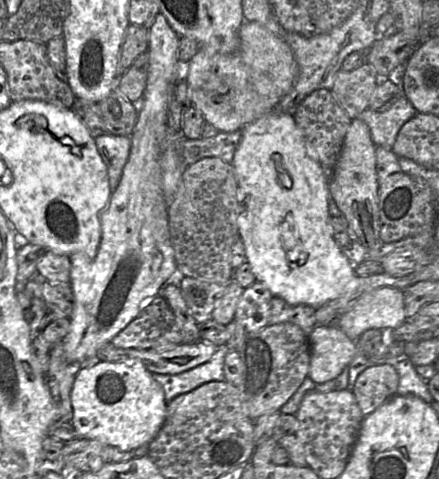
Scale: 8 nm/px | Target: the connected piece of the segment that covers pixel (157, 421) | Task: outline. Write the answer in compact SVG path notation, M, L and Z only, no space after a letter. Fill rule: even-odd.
M91 358L77 373L70 399L71 423L78 437L95 439L121 451L149 445L166 419L164 390L140 360L112 363Z

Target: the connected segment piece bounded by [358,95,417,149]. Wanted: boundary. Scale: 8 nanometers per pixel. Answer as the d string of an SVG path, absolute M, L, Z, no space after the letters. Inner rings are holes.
M401 95L386 111L377 112L368 108L358 116L358 119L367 124L376 146L392 149L401 127L416 114L417 111L411 102Z

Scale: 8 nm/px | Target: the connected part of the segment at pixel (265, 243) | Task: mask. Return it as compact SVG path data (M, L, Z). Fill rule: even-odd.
M271 111L255 121L247 124L241 130L241 139L234 153L231 165L237 180L236 198L239 204L244 203L243 210L237 217L238 235L243 240L246 253L246 262L249 263L257 281L263 283L272 293L284 299L290 305L309 305L319 307L340 297L346 285L355 278L355 265L341 252L333 238L333 229L330 224L329 181L320 164L311 158L307 151L306 142L301 130L296 125L293 115Z

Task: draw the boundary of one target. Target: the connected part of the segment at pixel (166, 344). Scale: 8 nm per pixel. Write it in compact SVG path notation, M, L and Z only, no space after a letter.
M157 295L142 307L133 319L110 342L120 349L166 351L183 344L176 317L166 300Z

